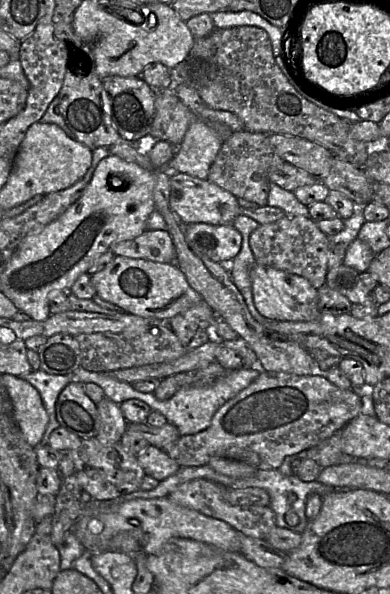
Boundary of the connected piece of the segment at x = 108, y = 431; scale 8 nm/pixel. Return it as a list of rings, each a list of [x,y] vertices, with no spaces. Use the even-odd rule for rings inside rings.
[[[105,397],[97,404],[97,408],[100,419],[100,428],[96,439],[103,445],[112,445],[120,442],[122,435],[127,432],[129,424],[122,413],[120,405]]]

